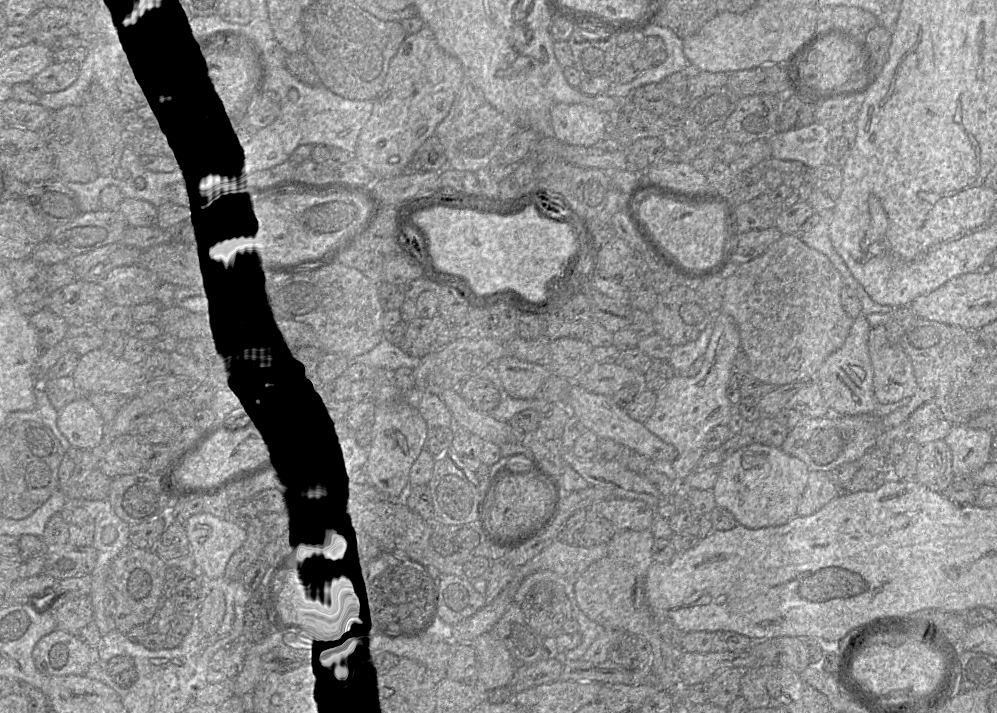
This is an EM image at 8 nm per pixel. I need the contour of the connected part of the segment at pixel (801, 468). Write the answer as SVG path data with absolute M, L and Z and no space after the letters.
M753 442L732 452L720 465L712 488L717 506L732 513L737 523L750 529L778 526L796 516L809 476L807 465L779 447Z

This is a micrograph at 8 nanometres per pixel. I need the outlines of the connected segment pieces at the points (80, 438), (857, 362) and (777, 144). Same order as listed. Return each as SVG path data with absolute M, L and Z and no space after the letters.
M81 397L58 410L57 424L72 447L93 449L106 434L106 422L88 397Z
M866 316L855 318L844 344L826 358L816 374L815 379L820 385L822 396L831 413L836 416L873 415L877 412L873 370L868 352L870 329Z
M816 120L809 125L777 131L769 140L771 157L803 163L815 169L827 163L829 129Z

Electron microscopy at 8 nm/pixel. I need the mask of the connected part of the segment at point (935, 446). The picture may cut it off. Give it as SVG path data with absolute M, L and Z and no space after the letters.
M944 440L920 446L916 481L933 491L943 493L954 478L952 453Z

